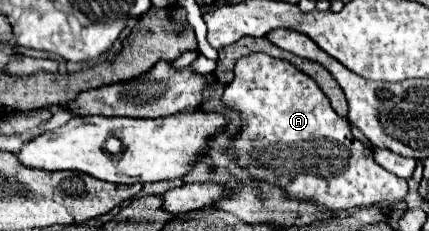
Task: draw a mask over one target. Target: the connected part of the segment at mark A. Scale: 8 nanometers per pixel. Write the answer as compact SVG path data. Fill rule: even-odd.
M268 54L240 58L234 66L234 80L226 86L222 100L238 108L246 120L246 128L234 140L230 154L254 178L284 186L288 196L312 198L314 204L326 208L356 208L404 200L408 192L406 180L376 164L372 152L352 136L348 120L332 110L316 82L290 62ZM314 158L318 164L300 164L304 160L314 162Z

